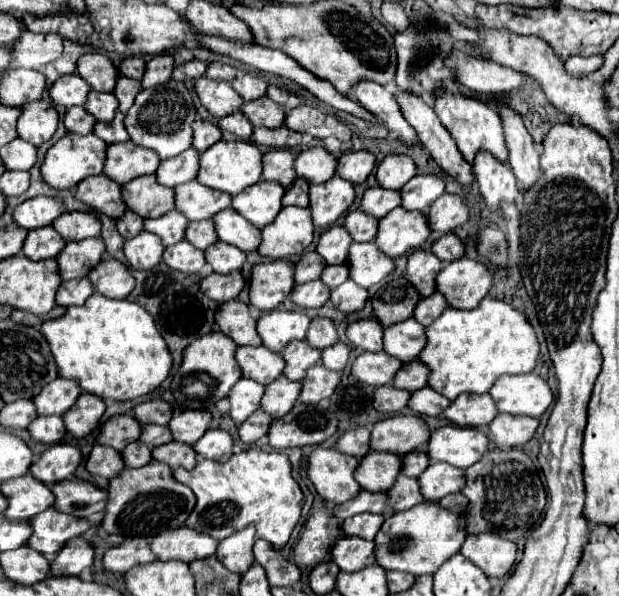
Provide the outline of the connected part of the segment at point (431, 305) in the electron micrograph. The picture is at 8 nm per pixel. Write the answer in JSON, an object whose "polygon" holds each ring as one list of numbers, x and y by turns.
{"polygon":[[440,292,422,298,414,310,414,318,422,324,422,326,430,326,444,310,448,308,448,302,444,302,444,296]]}

